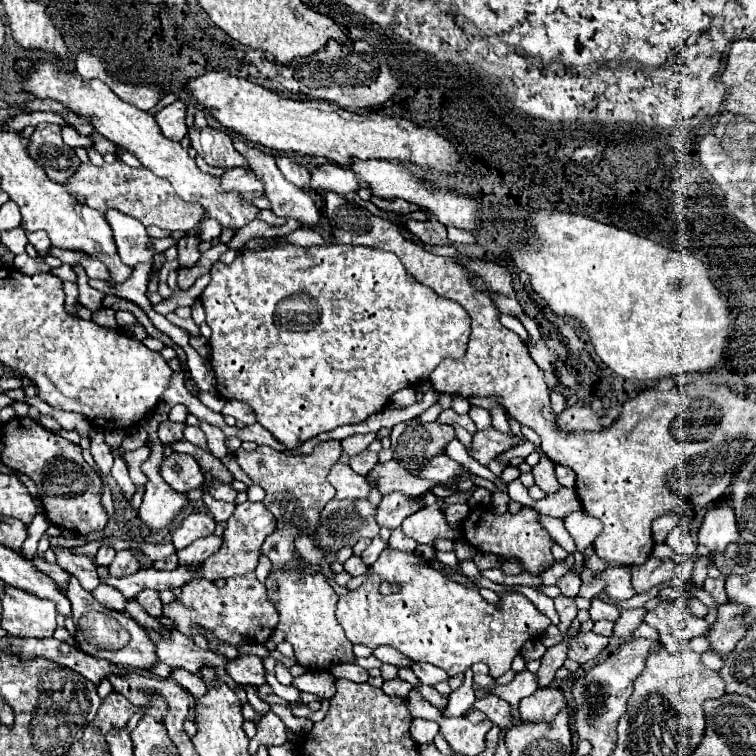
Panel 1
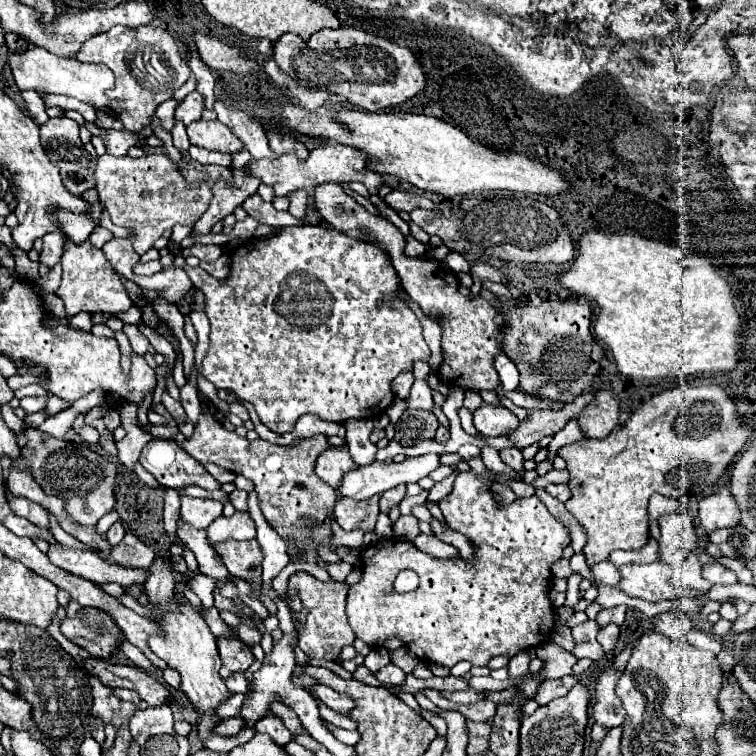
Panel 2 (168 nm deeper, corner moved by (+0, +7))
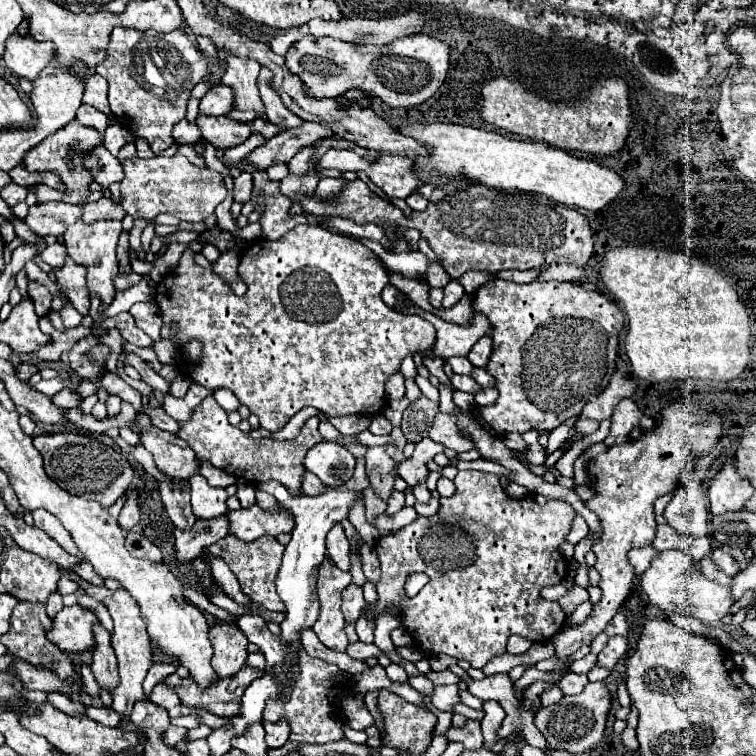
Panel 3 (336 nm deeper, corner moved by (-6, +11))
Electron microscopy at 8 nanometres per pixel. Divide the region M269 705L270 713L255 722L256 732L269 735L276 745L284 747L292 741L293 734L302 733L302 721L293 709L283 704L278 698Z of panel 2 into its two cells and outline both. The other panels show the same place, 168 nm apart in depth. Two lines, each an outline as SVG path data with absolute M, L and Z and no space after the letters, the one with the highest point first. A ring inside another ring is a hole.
M278 698L269 705L270 713L280 717L282 722L286 725L286 728L288 728L292 734L299 735L302 733L302 721L299 720L300 718L293 709L283 704Z
M269 713L265 717L256 720L255 729L260 734L269 735L279 747L284 747L293 739L293 734L286 728L282 719L275 714Z

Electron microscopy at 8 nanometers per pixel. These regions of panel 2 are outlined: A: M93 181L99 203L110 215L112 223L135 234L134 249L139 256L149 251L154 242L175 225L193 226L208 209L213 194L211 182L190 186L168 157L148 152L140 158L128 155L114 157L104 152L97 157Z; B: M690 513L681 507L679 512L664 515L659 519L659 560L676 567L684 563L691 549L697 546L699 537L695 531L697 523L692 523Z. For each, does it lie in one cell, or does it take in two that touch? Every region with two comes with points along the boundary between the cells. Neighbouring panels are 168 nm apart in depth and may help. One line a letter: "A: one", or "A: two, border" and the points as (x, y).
A: one
B: one

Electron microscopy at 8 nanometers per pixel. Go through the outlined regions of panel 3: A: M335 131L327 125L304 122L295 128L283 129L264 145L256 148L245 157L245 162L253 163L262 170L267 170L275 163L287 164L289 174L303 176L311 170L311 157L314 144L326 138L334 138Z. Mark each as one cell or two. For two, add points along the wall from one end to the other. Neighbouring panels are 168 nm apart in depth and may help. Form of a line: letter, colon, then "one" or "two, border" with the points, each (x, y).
A: two, border (312, 146), (304, 147), (286, 163)

